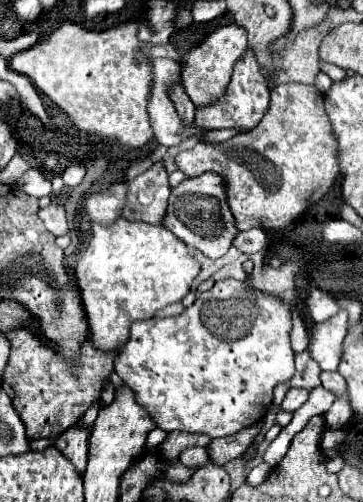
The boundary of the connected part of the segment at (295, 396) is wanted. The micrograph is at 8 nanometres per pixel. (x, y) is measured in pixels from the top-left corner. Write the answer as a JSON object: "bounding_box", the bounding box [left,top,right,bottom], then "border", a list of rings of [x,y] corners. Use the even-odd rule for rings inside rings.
{"bounding_box":[281,388,309,412],"border":[[[289,388],[287,394],[285,394],[285,400],[281,404],[281,410],[285,412],[295,412],[297,408],[301,408],[307,400],[309,392],[307,390],[301,390],[301,388]]]}

